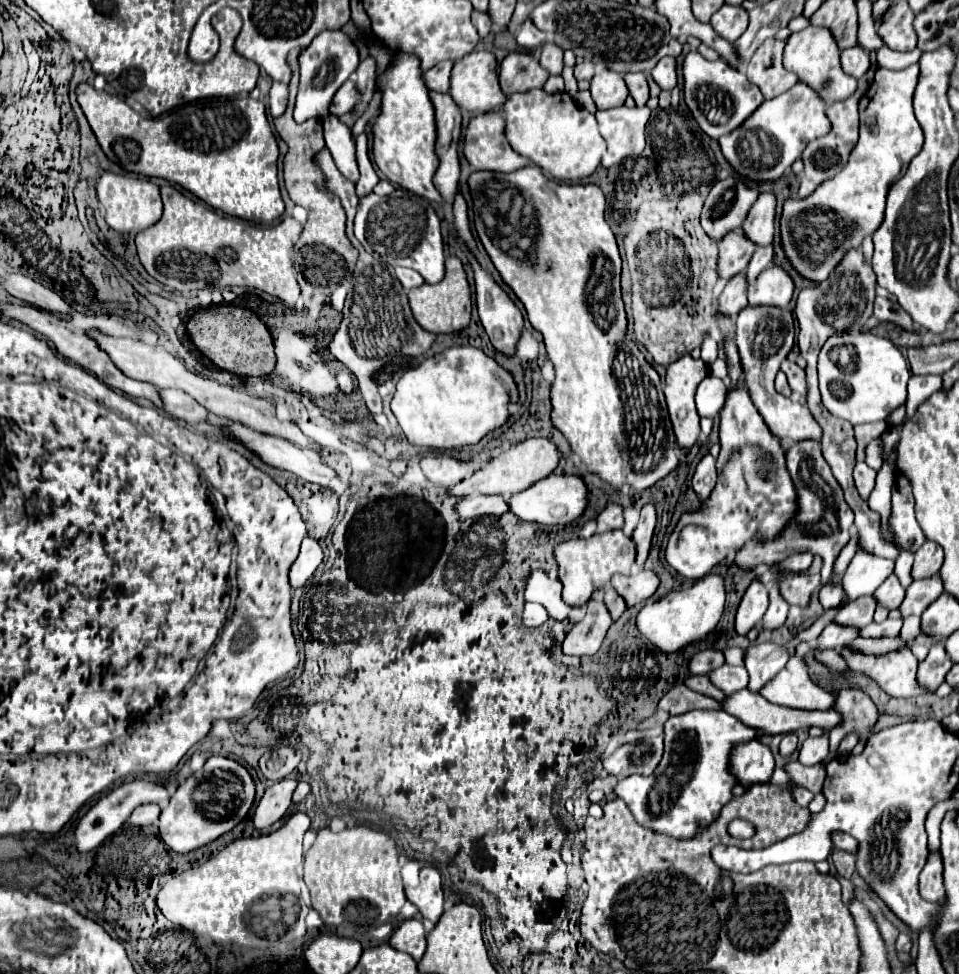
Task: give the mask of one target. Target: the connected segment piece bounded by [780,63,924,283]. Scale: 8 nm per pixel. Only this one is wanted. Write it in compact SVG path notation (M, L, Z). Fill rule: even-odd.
M918 63L900 69L900 71L890 71L890 69L878 69L874 75L874 81L868 89L868 93L862 97L860 101L860 141L854 147L848 165L830 181L824 181L824 185L820 185L820 189L816 189L816 193L812 193L812 197L806 199L786 199L784 209L782 209L782 219L780 219L780 227L782 227L782 245L786 251L786 257L790 259L790 263L794 265L794 269L804 275L810 281L824 281L824 277L828 277L828 273L840 263L840 257L844 257L844 253L852 247L860 247L862 239L866 235L872 235L882 219L884 219L884 205L886 205L886 193L892 187L892 183L902 175L902 171L910 165L912 157L916 157L924 145L924 133L922 127L918 125L914 111L912 111L912 95L918 83L918 73L920 67ZM814 213L826 213L832 215L828 217L828 221L824 221L822 225L830 225L824 229L816 229L816 225L804 225L806 215L814 215Z

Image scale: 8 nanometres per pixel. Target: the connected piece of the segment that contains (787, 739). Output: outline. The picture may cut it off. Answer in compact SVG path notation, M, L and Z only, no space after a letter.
M794 734L784 735L782 742L779 746L779 751L781 755L788 756L792 754L796 750L797 744L798 744L798 738L796 735Z

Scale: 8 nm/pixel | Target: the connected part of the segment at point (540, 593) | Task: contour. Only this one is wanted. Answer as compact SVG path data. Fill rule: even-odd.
M532 571L532 575L528 577L528 583L526 583L524 597L526 597L526 601L534 601L534 603L544 605L554 621L568 619L570 611L574 609L562 601L560 581L550 579L544 571Z

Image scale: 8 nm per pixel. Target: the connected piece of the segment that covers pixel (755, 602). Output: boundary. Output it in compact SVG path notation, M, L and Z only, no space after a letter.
M756 577L750 587L746 589L738 611L736 611L736 619L734 619L734 629L738 635L746 635L766 613L768 609L768 591L766 587L760 583L760 579Z

